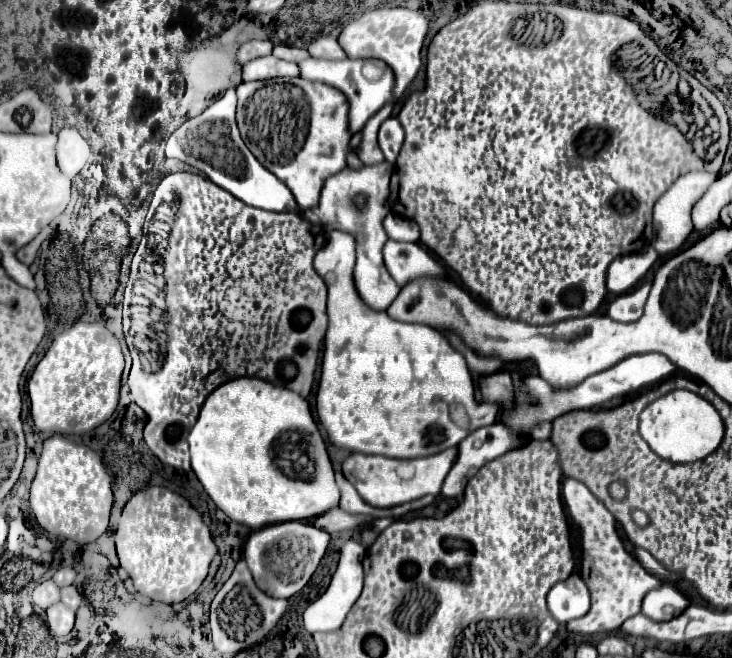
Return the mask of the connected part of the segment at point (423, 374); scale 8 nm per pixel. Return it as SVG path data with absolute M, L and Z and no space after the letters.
M332 231L328 235L326 245L314 257L314 269L328 285L328 319L330 319L330 323L328 323L328 331L326 331L326 339L324 339L322 375L320 375L320 385L318 385L318 393L316 393L316 413L318 413L318 421L324 427L330 443L334 443L336 447L348 449L348 451L364 453L364 455L384 455L384 457L392 457L392 459L416 459L416 457L428 457L428 455L442 453L444 449L456 447L472 431L494 423L498 417L498 409L496 409L496 405L476 401L474 383L470 379L470 371L466 367L464 357L456 349L452 349L452 345L446 341L446 337L442 337L442 333L438 333L436 329L432 329L428 325L420 325L420 323L400 323L400 321L394 321L392 317L388 317L384 311L368 309L368 305L364 305L364 301L356 293L356 285L352 279L354 265L356 265L356 237L346 231Z

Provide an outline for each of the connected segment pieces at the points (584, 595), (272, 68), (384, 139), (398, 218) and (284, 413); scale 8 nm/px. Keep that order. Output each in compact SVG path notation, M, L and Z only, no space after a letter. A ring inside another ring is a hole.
M568 577L566 581L558 581L558 583L548 591L546 603L548 603L550 615L552 615L558 623L568 623L568 621L578 619L578 617L584 617L584 615L588 613L588 609L590 609L590 593L588 593L586 585L580 585L580 577Z
M274 55L258 57L242 65L242 79L256 81L256 79L272 79L272 77L296 77L298 65L290 61L276 59Z
M396 117L386 119L378 131L378 143L380 143L380 149L388 163L392 163L392 165L396 163L402 141L404 141L404 129L402 129L400 121Z
M388 213L384 217L382 225L384 225L384 231L386 231L388 239L394 239L394 241L412 241L412 243L420 239L420 229L418 229L416 221L406 219L402 215Z
M238 377L238 379L232 379L224 385L220 385L216 391L212 391L208 395L208 399L204 401L202 405L202 411L198 413L194 425L190 425L190 429L186 431L186 437L184 439L178 439L178 441L186 441L188 443L188 455L190 455L190 469L196 473L198 481L202 483L202 487L206 489L206 493L210 495L210 499L216 503L218 509L222 509L232 521L236 523L242 523L250 529L262 529L264 525L272 525L272 523L284 523L284 521L312 521L314 517L326 513L330 507L336 507L338 501L340 501L340 491L338 491L338 485L334 481L334 469L330 465L330 459L328 459L328 453L326 453L326 445L324 445L324 439L312 419L312 413L310 413L310 405L306 399L302 399L298 393L292 393L290 389L284 389L284 387L276 387L268 381L262 381L262 379L256 379L256 377ZM278 445L286 445L284 449L288 449L290 445L290 461L292 463L300 463L298 467L300 469L286 469L286 457L282 459L282 455L278 453Z

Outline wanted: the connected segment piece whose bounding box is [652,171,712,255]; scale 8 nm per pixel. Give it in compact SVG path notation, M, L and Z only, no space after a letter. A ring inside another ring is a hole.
M698 171L698 173L686 173L682 175L654 205L654 231L656 231L656 237L652 241L654 249L660 253L660 255L668 255L668 253L674 253L678 251L684 241L688 239L688 235L692 233L694 225L692 225L692 207L694 203L698 201L700 195L704 195L704 187L708 187L708 183L712 183L712 173L704 173L704 171Z

